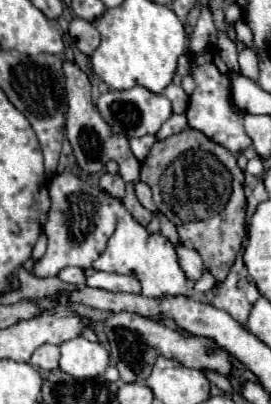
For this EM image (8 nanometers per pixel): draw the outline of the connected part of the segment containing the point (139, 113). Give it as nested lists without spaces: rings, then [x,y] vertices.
[[[135,85],[133,89],[127,91],[103,93],[97,101],[97,107],[103,119],[113,127],[115,135],[125,135],[125,137],[143,137],[147,133],[155,135],[161,129],[161,125],[173,115],[171,101],[165,95],[155,95],[141,85]]]

